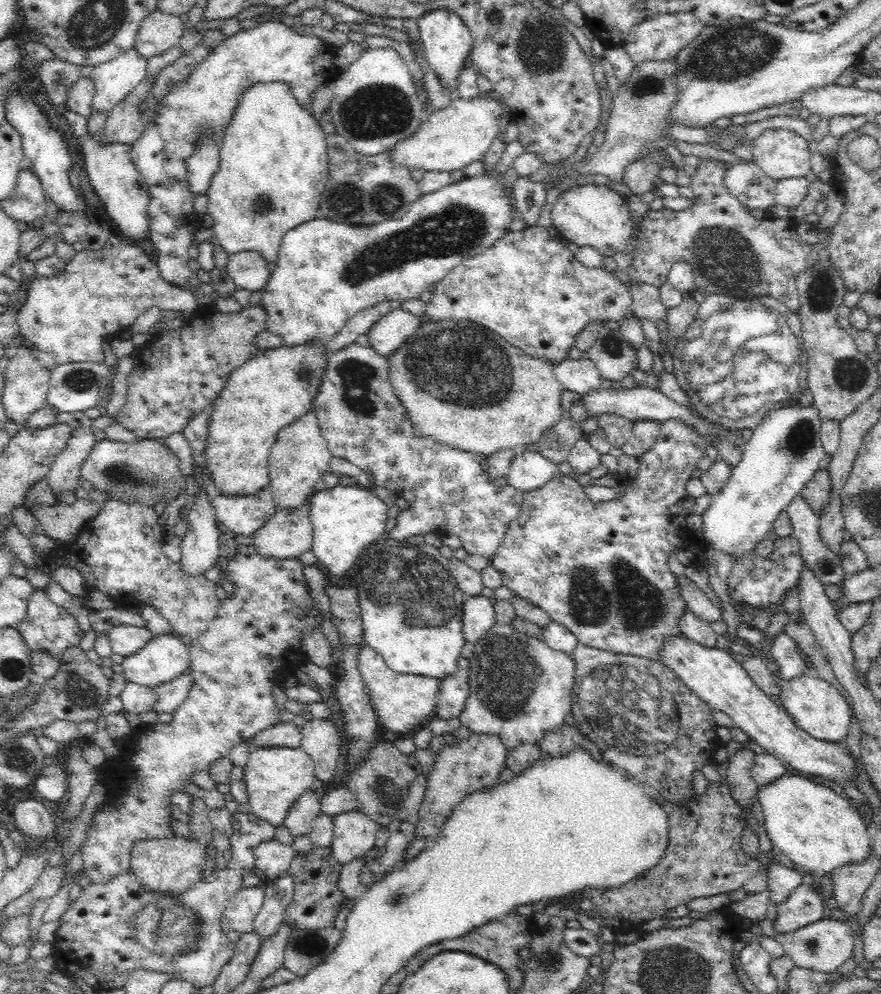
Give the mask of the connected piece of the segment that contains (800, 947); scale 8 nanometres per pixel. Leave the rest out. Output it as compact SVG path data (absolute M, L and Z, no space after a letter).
M764 915L759 920L759 926L762 929L762 934L774 938L782 945L785 956L792 960L794 967L798 966L799 968L822 973L834 973L838 967L842 966L848 959L851 959L855 945L850 923L835 919L824 918L800 927L794 932L778 934L773 928L770 928L768 916Z

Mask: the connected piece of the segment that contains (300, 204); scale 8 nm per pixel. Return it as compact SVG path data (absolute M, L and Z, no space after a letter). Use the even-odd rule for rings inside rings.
M273 81L268 84L252 84L252 88L248 88L248 92L244 92L244 96L240 98L240 104L236 106L236 112L233 113L232 121L225 129L225 136L220 142L220 164L216 174L212 177L210 186L206 192L208 195L207 213L212 217L212 231L219 240L218 247L223 249L228 255L235 255L238 252L258 252L268 265L274 266L278 260L279 247L282 244L284 235L299 224L314 220L319 216L319 204L324 192L325 184L329 177L329 156L327 155L326 135L322 134L322 126L314 119L314 116L304 110L297 102L287 87L280 81Z

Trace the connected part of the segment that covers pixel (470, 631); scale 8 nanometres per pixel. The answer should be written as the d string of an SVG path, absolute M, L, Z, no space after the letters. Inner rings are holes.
M482 595L468 596L463 605L463 635L466 641L476 644L496 623L490 599Z

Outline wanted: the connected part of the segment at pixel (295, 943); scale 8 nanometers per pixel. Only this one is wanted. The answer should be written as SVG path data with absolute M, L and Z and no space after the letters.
M336 928L292 929L287 938L283 968L294 973L297 978L307 976L310 970L323 964L343 940L342 933Z

